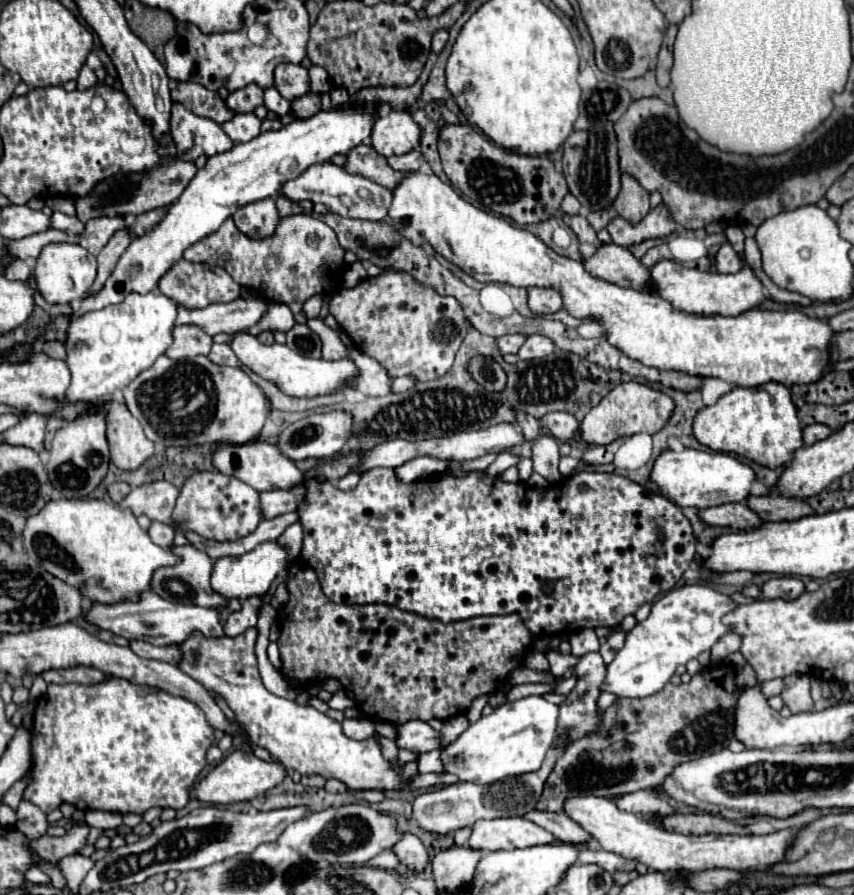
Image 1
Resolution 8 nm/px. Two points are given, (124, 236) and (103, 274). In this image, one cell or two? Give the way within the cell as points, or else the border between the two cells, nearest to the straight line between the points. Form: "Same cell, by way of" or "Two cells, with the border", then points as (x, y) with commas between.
Same cell, by way of (112, 245)

